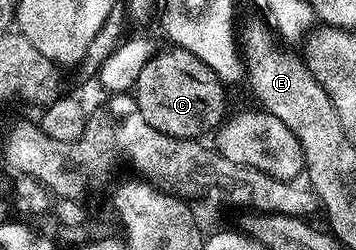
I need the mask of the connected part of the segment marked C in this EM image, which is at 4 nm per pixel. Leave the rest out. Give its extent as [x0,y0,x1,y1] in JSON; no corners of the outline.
[135,47,226,139]

